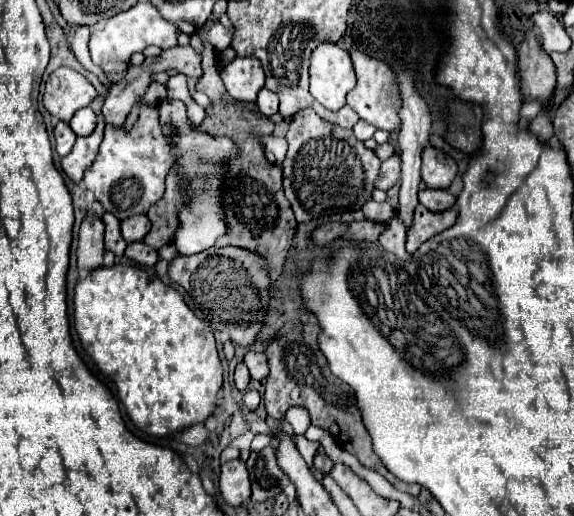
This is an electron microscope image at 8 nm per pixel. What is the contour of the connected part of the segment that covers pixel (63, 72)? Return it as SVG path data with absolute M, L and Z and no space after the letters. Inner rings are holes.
M59 67L51 73L45 93L43 105L45 109L61 121L71 121L71 115L89 105L97 97L95 87L77 71L69 67Z

